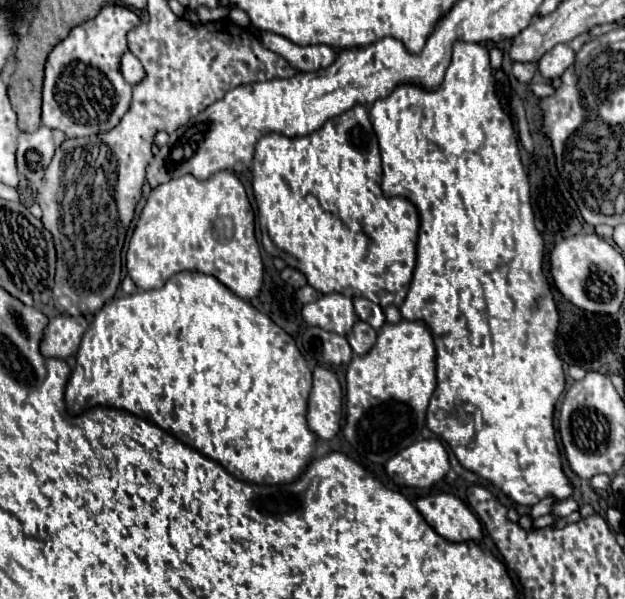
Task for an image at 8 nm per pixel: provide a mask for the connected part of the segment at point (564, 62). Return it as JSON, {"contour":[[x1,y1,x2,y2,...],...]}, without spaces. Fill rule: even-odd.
{"contour":[[558,43,552,51,546,51,540,61,538,69,544,79,558,79,570,65,574,63,574,51,566,43]]}

